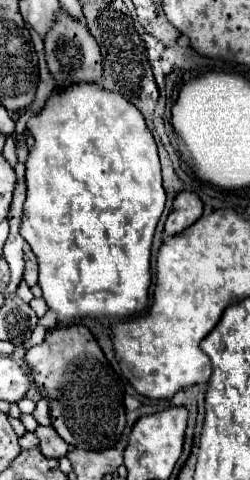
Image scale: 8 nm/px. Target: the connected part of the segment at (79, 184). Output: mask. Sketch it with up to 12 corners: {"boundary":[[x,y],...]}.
{"boundary":[[121,93],[27,121],[21,235],[61,325],[145,311],[165,209]]}

